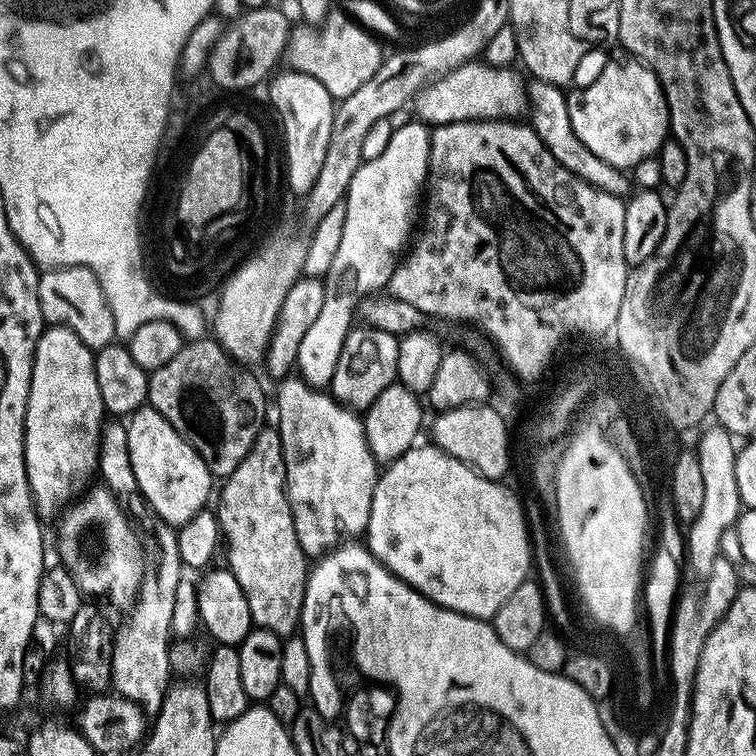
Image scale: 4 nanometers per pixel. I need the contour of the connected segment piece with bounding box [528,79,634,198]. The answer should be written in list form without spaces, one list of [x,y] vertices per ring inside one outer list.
[[[533,79],[528,84],[528,106],[530,117],[532,116],[530,127],[538,134],[538,138],[542,138],[542,146],[546,146],[546,150],[550,150],[550,154],[554,154],[554,158],[558,158],[558,162],[570,170],[570,174],[582,178],[598,190],[606,190],[606,194],[624,198],[633,191],[634,185],[625,169],[610,166],[610,162],[602,162],[602,158],[598,158],[598,154],[593,154],[591,150],[586,150],[582,138],[574,134],[574,126],[570,126],[568,97],[561,85]]]

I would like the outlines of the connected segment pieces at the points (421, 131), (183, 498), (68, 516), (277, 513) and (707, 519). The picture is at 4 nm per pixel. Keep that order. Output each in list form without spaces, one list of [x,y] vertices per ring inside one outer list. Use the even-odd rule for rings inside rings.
[[[414,118],[406,126],[393,128],[386,150],[382,150],[382,154],[378,154],[378,158],[366,160],[360,164],[354,178],[350,178],[348,195],[342,201],[346,206],[346,223],[342,230],[342,243],[338,246],[330,270],[322,278],[326,290],[326,302],[322,302],[322,314],[318,314],[318,318],[314,318],[306,338],[302,338],[302,342],[298,345],[295,371],[300,379],[305,380],[311,388],[324,390],[331,385],[334,378],[334,366],[338,366],[338,354],[342,350],[345,338],[354,327],[354,317],[357,315],[360,301],[365,296],[387,289],[390,278],[396,269],[398,257],[409,247],[410,237],[413,235],[412,219],[416,216],[416,207],[419,204],[421,207],[422,193],[426,188],[431,141],[432,133],[429,125]]]
[[[150,406],[139,408],[127,417],[130,434],[130,462],[134,466],[134,475],[138,478],[138,486],[146,498],[146,502],[167,524],[179,526],[190,522],[194,514],[205,511],[208,499],[213,499],[212,483],[214,477],[207,462],[198,455],[194,446],[186,442],[158,410]]]
[[[89,487],[79,498],[72,501],[55,521],[56,548],[60,551],[59,563],[73,576],[74,582],[85,597],[105,596],[116,608],[131,609],[140,593],[140,583],[144,577],[144,549],[140,547],[140,537],[124,507],[116,501],[116,496],[108,487]]]
[[[265,426],[254,438],[254,446],[250,446],[250,454],[238,462],[238,470],[223,481],[224,489],[219,489],[220,505],[214,508],[223,543],[228,544],[228,561],[226,567],[238,578],[238,586],[242,586],[242,594],[246,594],[246,602],[250,606],[250,614],[255,627],[265,628],[281,638],[297,635],[300,627],[300,615],[304,605],[304,583],[310,571],[309,557],[305,556],[298,542],[298,534],[294,534],[294,518],[290,514],[290,502],[286,491],[286,462],[282,454],[280,429],[276,426]]]
[[[711,427],[703,429],[705,432],[700,436],[700,445],[695,445],[694,448],[698,462],[702,466],[702,510],[698,510],[698,518],[694,518],[686,528],[688,568],[696,578],[710,574],[710,566],[714,566],[714,562],[721,555],[719,543],[722,534],[730,527],[736,527],[736,520],[742,511],[736,477],[737,441],[724,428]]]

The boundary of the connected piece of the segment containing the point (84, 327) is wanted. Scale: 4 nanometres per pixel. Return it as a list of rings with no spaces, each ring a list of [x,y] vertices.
[[[80,264],[41,271],[38,302],[49,325],[74,330],[74,334],[78,334],[78,338],[82,338],[82,342],[90,349],[99,350],[117,339],[110,302],[106,302],[106,294],[102,294],[98,278]]]

